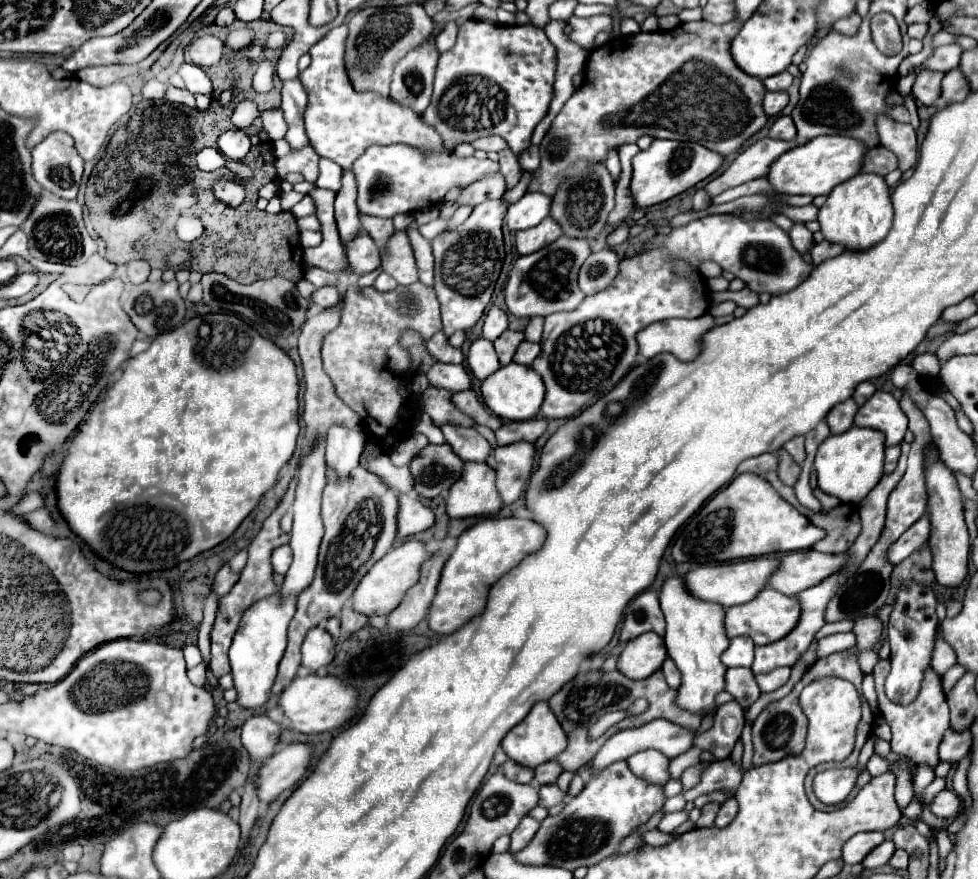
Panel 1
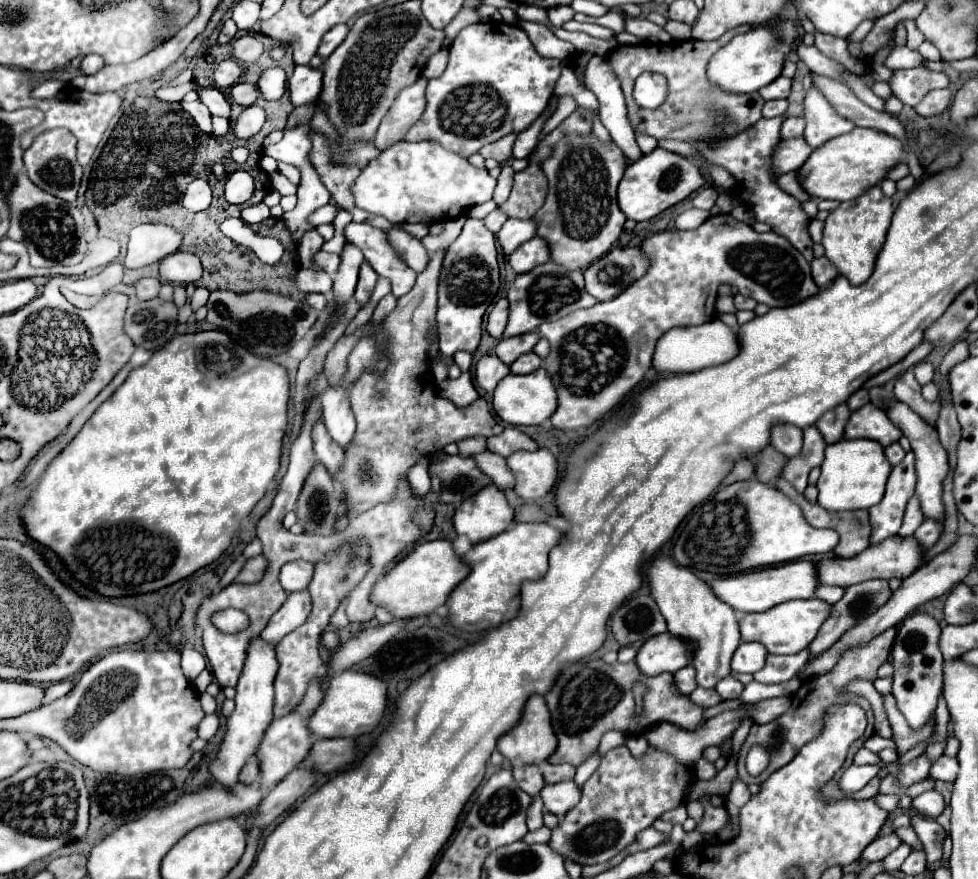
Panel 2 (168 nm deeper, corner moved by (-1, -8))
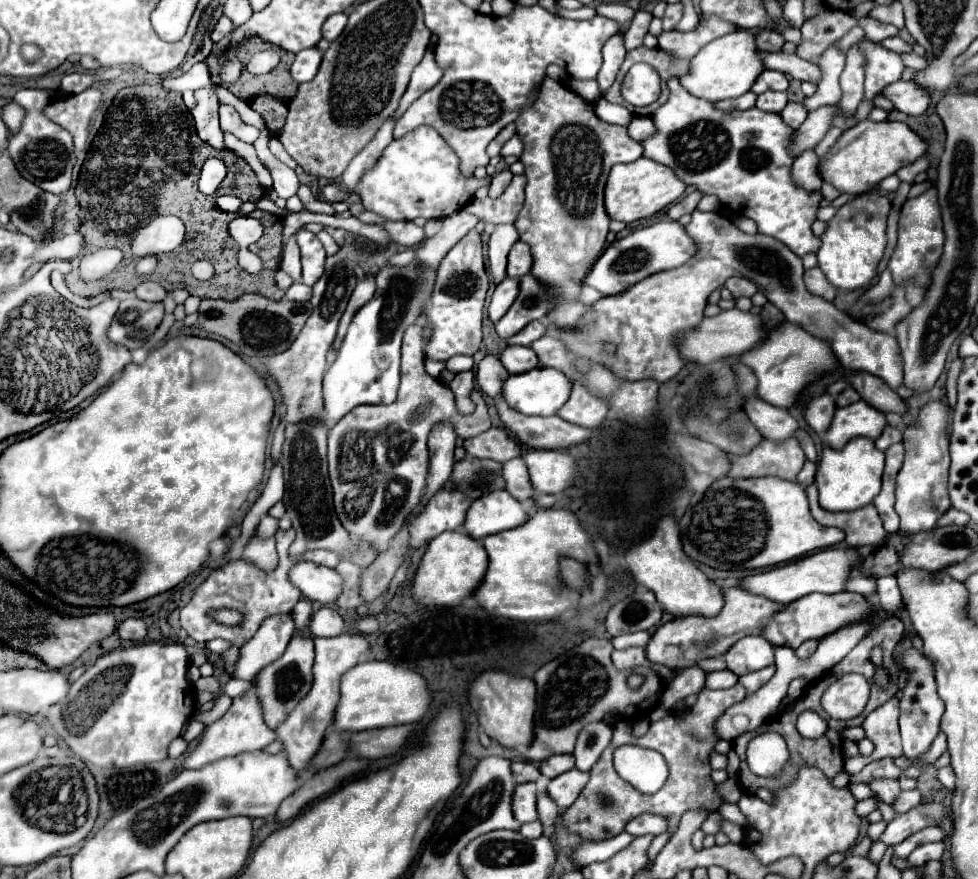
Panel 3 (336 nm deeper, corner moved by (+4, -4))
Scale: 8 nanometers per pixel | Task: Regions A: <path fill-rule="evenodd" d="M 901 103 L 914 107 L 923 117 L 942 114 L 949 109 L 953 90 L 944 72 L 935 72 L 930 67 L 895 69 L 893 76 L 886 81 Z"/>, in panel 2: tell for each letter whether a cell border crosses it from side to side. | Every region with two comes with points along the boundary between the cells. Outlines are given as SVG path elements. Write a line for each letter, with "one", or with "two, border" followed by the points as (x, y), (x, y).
A: two, border (949, 88), (931, 89), (913, 106)

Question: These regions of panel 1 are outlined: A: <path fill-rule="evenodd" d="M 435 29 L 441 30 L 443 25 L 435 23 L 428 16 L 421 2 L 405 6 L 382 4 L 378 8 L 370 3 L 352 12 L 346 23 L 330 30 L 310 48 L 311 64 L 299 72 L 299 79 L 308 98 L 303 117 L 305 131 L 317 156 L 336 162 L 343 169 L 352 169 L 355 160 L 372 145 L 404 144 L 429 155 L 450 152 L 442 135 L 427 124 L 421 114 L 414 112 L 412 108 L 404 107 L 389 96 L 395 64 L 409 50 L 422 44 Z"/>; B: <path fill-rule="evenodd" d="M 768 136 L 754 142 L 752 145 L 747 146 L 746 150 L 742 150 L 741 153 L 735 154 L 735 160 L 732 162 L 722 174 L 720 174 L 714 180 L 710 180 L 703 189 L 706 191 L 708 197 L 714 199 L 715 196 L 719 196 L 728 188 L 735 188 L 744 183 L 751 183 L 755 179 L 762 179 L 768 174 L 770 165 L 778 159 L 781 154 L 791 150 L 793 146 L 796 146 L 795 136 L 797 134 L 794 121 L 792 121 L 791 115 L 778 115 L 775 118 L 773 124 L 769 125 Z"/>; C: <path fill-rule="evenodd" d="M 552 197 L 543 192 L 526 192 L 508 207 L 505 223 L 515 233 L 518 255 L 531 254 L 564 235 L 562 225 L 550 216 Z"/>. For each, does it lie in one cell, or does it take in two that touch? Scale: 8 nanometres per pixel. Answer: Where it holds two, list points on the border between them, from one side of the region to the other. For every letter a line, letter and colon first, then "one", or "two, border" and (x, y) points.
A: two, border (346, 23), (345, 69), (350, 82), (359, 90), (373, 90), (388, 95)
B: two, border (766, 137), (780, 139), (794, 141)
C: two, border (548, 215), (537, 224), (519, 229), (515, 233)

